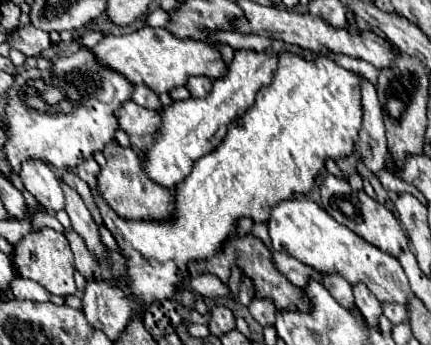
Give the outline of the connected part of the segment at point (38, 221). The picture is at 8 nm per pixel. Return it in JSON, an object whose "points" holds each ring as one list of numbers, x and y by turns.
{"points":[[37,213,37,215,33,217,33,221,31,221,31,227,33,227,33,229,39,229,39,227,51,227,51,229,55,229,57,233,65,233,63,225,61,225,61,223,57,221,57,217,51,215,51,213]]}

